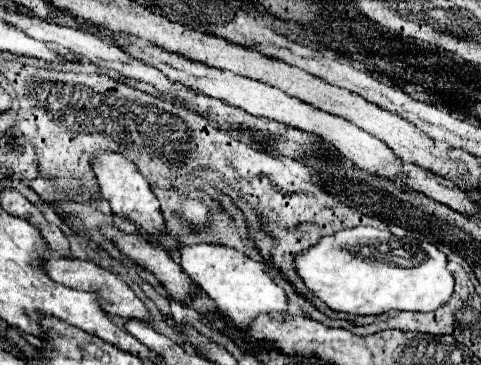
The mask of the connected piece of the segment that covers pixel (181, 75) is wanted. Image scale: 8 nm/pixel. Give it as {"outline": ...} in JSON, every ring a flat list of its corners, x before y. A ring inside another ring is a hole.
{"outline":[[77,20,81,24,81,30,85,32,93,32,91,28,95,28,93,36,97,38,103,38,107,44,111,46,117,46,119,50,123,50,125,54,129,54,131,58,147,64,147,66,153,66,157,68,159,72,163,72,171,82,179,82,183,86,187,86,189,90,197,92,197,94,205,94,205,96,211,96,211,98,217,98,229,106,235,106,235,108,241,108,245,110,247,114,251,116,257,116,257,118,267,118,267,120,275,120,275,122,281,122,285,126,291,126,291,128,299,128,303,132,313,132,315,136,319,136,321,140,333,144,345,158,353,160,359,168,365,168,367,172,377,172,377,176,385,176,385,178,391,178,393,182,405,186,401,180,397,180,397,172,401,170,401,160,393,154,393,150,383,142,383,140,377,140,375,136,367,134,365,130,361,130,359,126,343,120,343,118,337,118,333,114,327,114,323,110,317,110,313,108,311,104,305,104,303,100,297,100,285,92,281,92,279,88,273,88,273,86,267,86,263,82,257,82,257,80,251,80,251,78,245,78,245,76,237,76,233,72,227,72,227,70,219,70,219,68,211,68,211,66,205,66,201,62,193,62,181,54,175,54,175,52,169,52,165,48,159,48,157,44,149,42,149,40,143,40,139,36,133,36,133,34,127,34,127,32,109,32,107,28,101,28,101,26,95,26,91,22,83,22,83,20]]}

